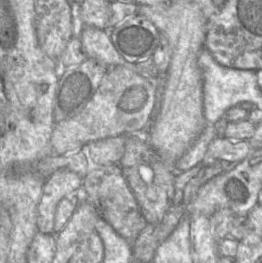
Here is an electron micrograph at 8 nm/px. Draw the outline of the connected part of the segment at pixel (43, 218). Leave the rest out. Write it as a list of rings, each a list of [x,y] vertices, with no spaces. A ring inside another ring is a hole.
[[[70,170],[57,171],[45,179],[37,207],[37,229],[54,233],[54,217],[58,202],[67,194],[81,192],[83,178]]]

